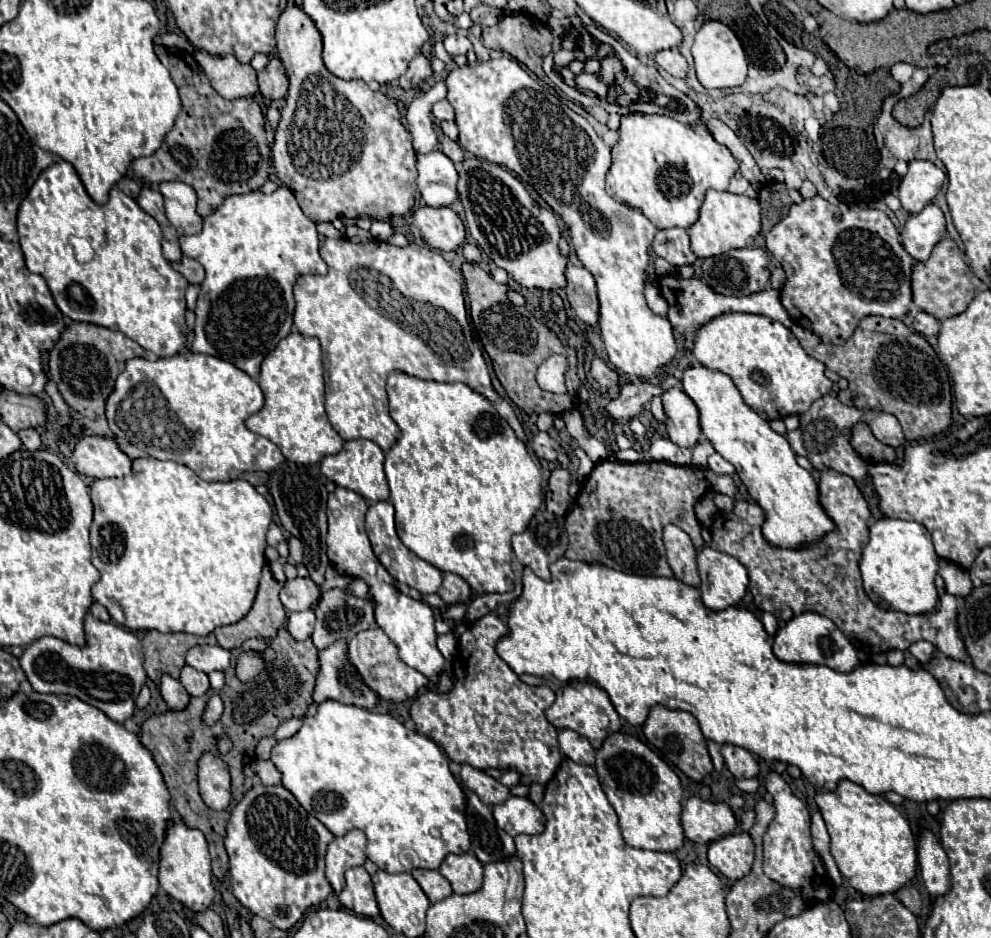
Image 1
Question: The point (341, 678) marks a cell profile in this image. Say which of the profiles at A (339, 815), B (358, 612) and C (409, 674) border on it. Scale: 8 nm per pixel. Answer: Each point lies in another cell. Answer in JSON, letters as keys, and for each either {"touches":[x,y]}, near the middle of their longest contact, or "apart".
{"A":{"touches":[347,704]},"B":{"touches":[332,641]},"C":{"touches":[360,673]}}

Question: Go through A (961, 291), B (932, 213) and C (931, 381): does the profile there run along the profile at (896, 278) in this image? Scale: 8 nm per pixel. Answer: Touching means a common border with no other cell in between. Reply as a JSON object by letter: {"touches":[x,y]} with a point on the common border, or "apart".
{"A":{"touches":[910,284]},"B":{"touches":[903,246]},"C":{"touches":[853,332]}}

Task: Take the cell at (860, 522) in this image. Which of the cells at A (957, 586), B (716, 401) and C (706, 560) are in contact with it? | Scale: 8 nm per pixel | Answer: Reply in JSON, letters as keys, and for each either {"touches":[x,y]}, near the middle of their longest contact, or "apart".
{"A":{"touches":[950,594]},"B":{"touches":[815,540]},"C":{"touches":[736,560]}}

